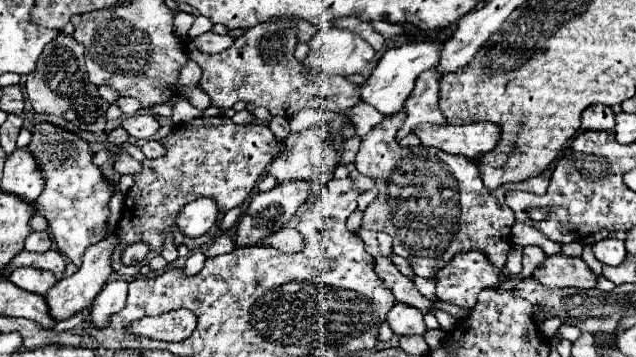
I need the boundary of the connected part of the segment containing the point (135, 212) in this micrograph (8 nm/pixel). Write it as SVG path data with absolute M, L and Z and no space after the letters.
M225 115L199 117L181 123L167 137L161 139L161 145L167 149L167 153L163 157L143 161L143 171L133 177L135 183L125 193L123 213L115 227L115 233L119 235L123 247L137 241L145 241L149 243L151 251L145 261L133 267L125 267L121 265L123 249L119 243L111 257L111 267L119 275L137 275L147 261L161 255L163 229L175 227L181 207L195 201L197 197L211 197L217 203L217 221L221 221L229 209L243 205L259 177L265 173L267 165L279 153L279 143L269 127L255 123L235 125Z

